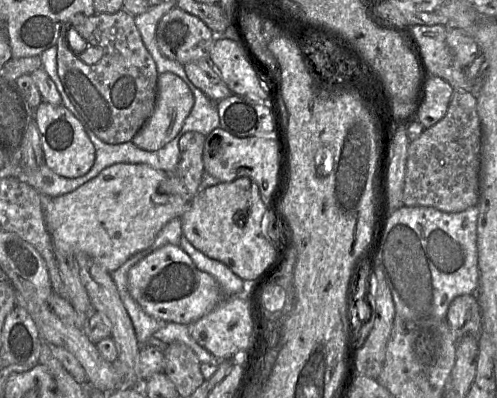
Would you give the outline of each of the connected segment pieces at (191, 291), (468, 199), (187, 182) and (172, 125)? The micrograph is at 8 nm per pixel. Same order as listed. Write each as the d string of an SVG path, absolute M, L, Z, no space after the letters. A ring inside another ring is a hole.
M170 244L157 249L131 267L128 272L128 290L149 316L184 325L195 323L224 299L216 280L199 270L180 246Z
M454 91L446 115L409 144L404 205L433 207L447 213L462 212L478 205L481 136L476 95Z
M189 131L179 140L180 160L176 169L168 174L169 193L191 202L201 190L203 177L203 148L206 136Z
M172 72L159 74L157 99L153 114L133 137L132 142L140 149L157 151L171 142L180 133L194 105L193 94L182 78Z

